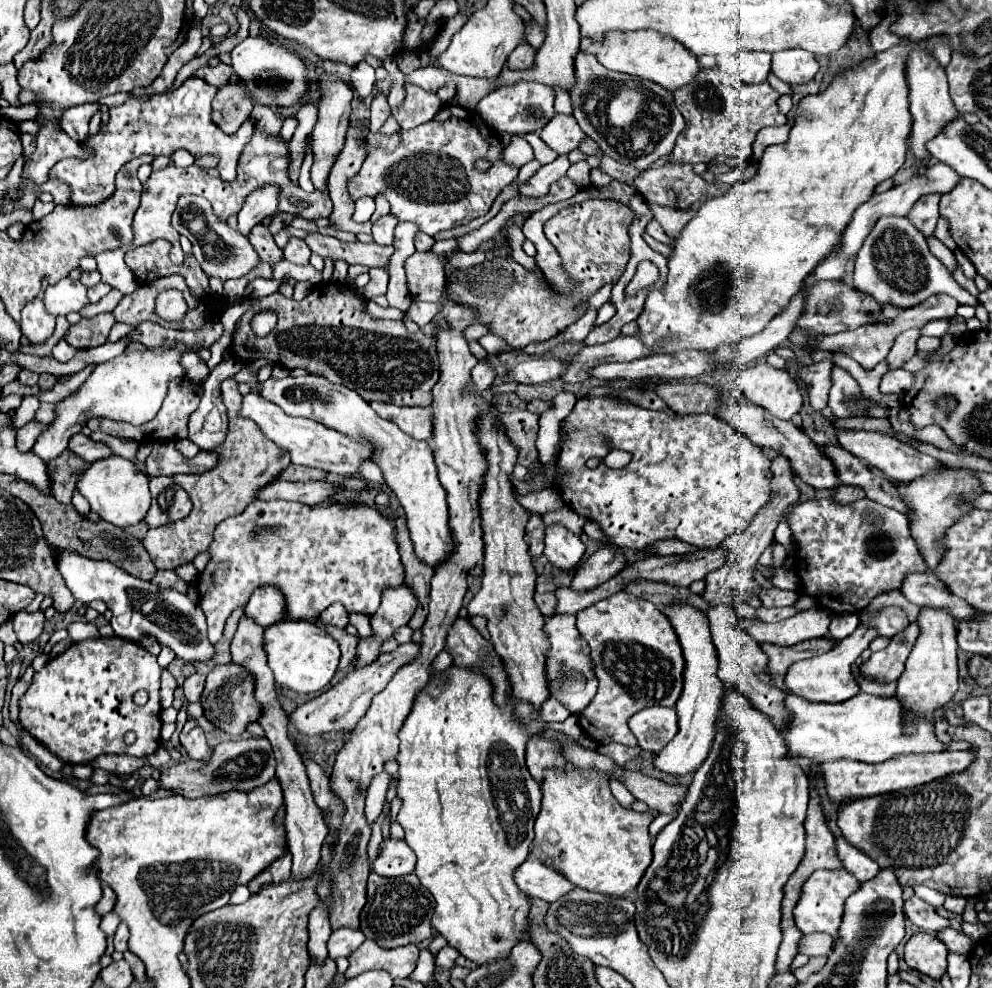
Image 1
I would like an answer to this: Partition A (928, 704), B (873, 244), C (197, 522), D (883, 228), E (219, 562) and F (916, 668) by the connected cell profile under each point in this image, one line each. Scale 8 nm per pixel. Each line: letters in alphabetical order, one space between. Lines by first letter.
A F
B D
C
E

